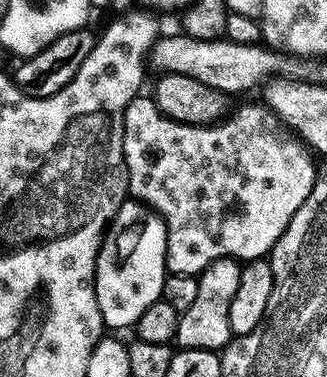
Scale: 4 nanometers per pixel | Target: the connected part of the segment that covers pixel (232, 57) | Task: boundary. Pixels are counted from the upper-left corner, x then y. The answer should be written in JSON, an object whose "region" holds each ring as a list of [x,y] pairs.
{"region":[[[183,32],[157,37],[150,51],[150,66],[160,74],[177,74],[178,76],[194,76],[194,80],[202,80],[202,84],[210,84],[210,88],[218,88],[223,94],[235,96],[243,90],[252,90],[266,82],[271,76],[281,73],[286,61],[283,53],[277,52],[267,45],[234,44],[227,40],[207,42],[194,40]]]}

